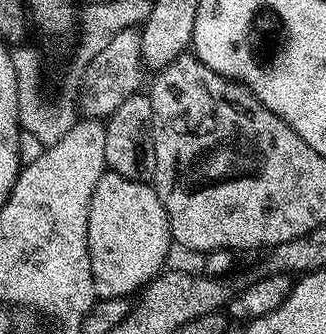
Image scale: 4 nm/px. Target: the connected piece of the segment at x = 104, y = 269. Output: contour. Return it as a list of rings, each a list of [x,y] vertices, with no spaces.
[[[116,170],[104,172],[89,204],[89,264],[96,299],[127,298],[142,291],[166,267],[163,265],[170,250],[173,239],[169,220],[154,185],[126,178]]]

